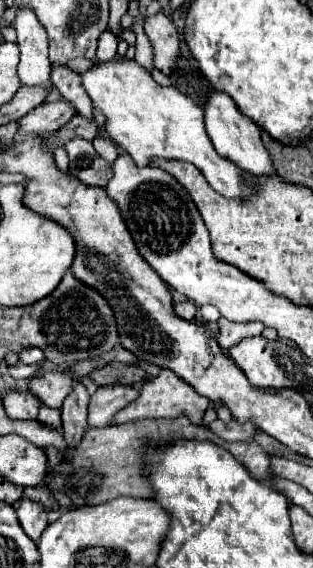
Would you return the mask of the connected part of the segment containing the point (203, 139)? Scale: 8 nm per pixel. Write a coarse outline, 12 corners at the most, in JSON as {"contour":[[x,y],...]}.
{"contour":[[93,58],[81,84],[137,166],[191,162],[225,198],[251,196],[203,110],[133,58]]}

